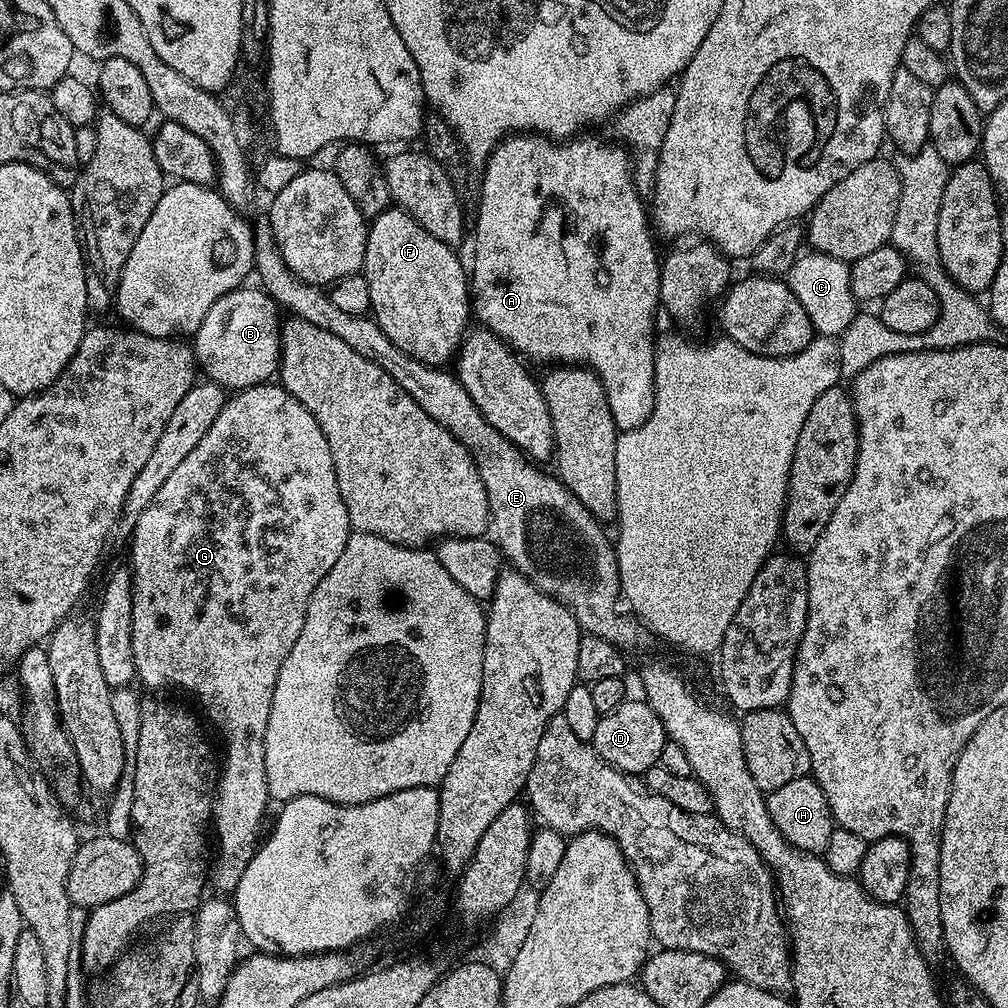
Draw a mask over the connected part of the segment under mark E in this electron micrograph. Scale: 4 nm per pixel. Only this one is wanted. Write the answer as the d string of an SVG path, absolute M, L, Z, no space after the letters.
M260 218L260 221L255 221L253 246L254 276L260 279L259 287L267 292L270 299L276 301L283 311L285 308L295 319L310 322L318 326L318 330L330 330L330 334L334 334L334 338L342 338L342 342L346 342L350 350L362 354L362 358L370 358L374 366L382 366L382 370L386 370L386 374L390 374L390 378L394 378L394 382L398 382L398 386L402 386L402 390L406 390L406 394L410 394L410 398L414 398L414 402L418 402L418 406L422 406L422 410L426 410L426 414L430 414L434 422L438 422L462 447L471 451L478 474L486 486L490 528L493 533L496 531L494 540L503 559L507 563L509 560L512 563L509 565L515 571L521 572L538 590L542 590L547 596L553 596L558 603L565 604L587 635L606 638L606 642L621 650L646 647L648 635L650 636L649 629L641 624L635 615L619 616L616 613L616 603L621 603L622 593L613 541L610 536L608 541L607 534L600 529L603 528L601 521L592 517L590 510L586 510L586 506L578 502L576 495L555 475L547 476L540 469L543 467L530 462L528 456L503 437L477 410L470 394L466 392L455 374L440 366L423 364L421 360L416 360L410 354L398 350L398 346L394 346L394 342L386 338L382 326L378 326L378 322L371 315L359 316L338 310L338 306L330 302L321 285L311 284L295 276L282 262L282 256L274 242L272 227L268 225L267 219Z

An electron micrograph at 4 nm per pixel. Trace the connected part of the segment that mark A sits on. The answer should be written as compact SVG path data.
M512 134L500 141L488 156L486 167L483 169L484 181L480 184L480 209L476 212L476 253L472 256L472 264L470 260L470 304L474 309L476 316L483 327L488 328L495 334L498 339L503 340L512 351L519 354L525 361L537 360L543 366L583 366L593 369L600 380L604 383L604 389L608 392L608 401L610 402L610 410L614 414L614 422L620 432L629 432L638 426L642 426L650 418L650 414L654 410L655 398L655 343L654 333L652 334L652 311L658 308L660 304L660 265L661 257L656 257L656 244L653 229L650 227L650 216L646 211L645 201L636 191L635 182L633 180L633 161L630 159L630 152L627 147L621 146L619 143L607 144L604 140L599 140L596 136L588 136L589 134L580 134L575 138L569 138L563 142L553 142L547 136L539 134Z

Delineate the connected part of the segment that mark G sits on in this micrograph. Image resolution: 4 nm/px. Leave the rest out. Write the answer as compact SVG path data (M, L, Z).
M265 382L256 384L253 388L241 388L235 394L229 395L225 399L222 410L218 410L218 416L214 418L214 424L210 426L210 430L206 430L206 434L202 434L202 442L198 442L198 446L194 446L194 450L190 450L190 454L186 454L186 458L182 458L182 463L174 469L174 474L170 474L170 478L166 478L166 482L162 482L162 490L158 490L158 494L154 494L154 502L150 502L150 506L146 506L146 510L142 510L142 514L136 523L136 529L132 531L130 537L130 543L132 543L130 569L133 582L133 660L136 667L135 679L139 683L144 683L148 688L181 688L182 691L189 692L200 703L201 710L208 715L209 722L220 731L220 736L224 739L224 769L220 772L220 781L217 784L215 781L214 784L212 818L210 821L211 827L214 829L214 836L216 832L216 844L214 840L216 860L214 856L214 863L210 868L210 884L211 887L213 884L220 891L217 893L235 893L238 882L242 882L242 874L246 874L246 866L250 862L250 858L257 850L258 841L261 839L260 823L264 820L264 811L267 810L268 804L270 805L268 783L266 782L266 764L264 762L264 743L266 742L266 722L270 722L270 706L274 702L274 686L278 682L278 670L282 666L282 662L286 662L286 654L290 654L290 650L294 650L294 642L298 642L298 634L302 634L302 626L306 622L308 600L314 594L316 587L322 582L322 578L326 578L326 574L332 569L334 562L338 562L338 558L342 558L342 550L346 546L352 531L352 523L346 514L346 502L342 502L342 494L338 490L338 478L334 474L334 462L330 454L330 446L326 442L326 434L322 434L314 414L310 414L310 410L306 410L306 406L302 406L302 402L298 402L298 398L291 396L284 389L283 384L279 382Z

